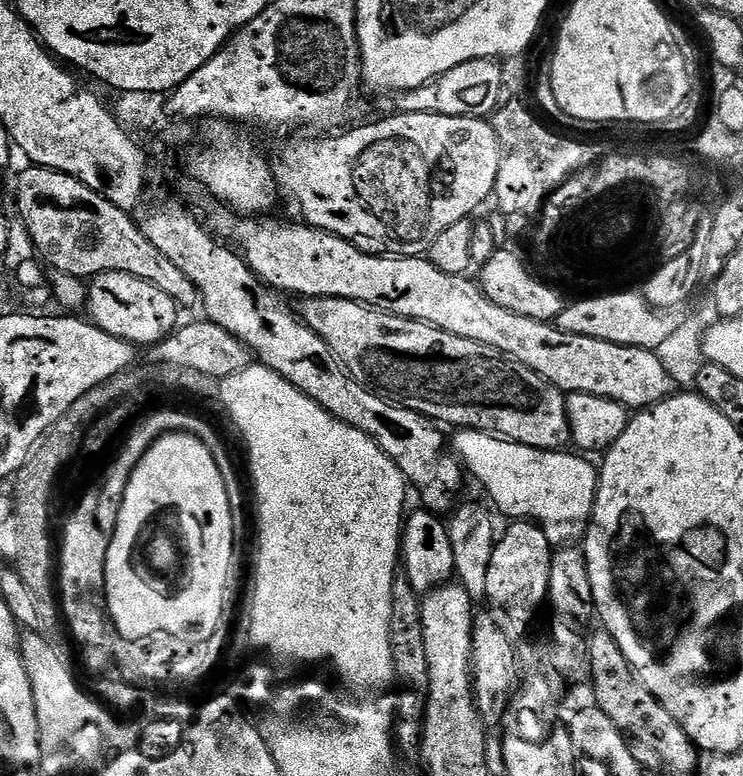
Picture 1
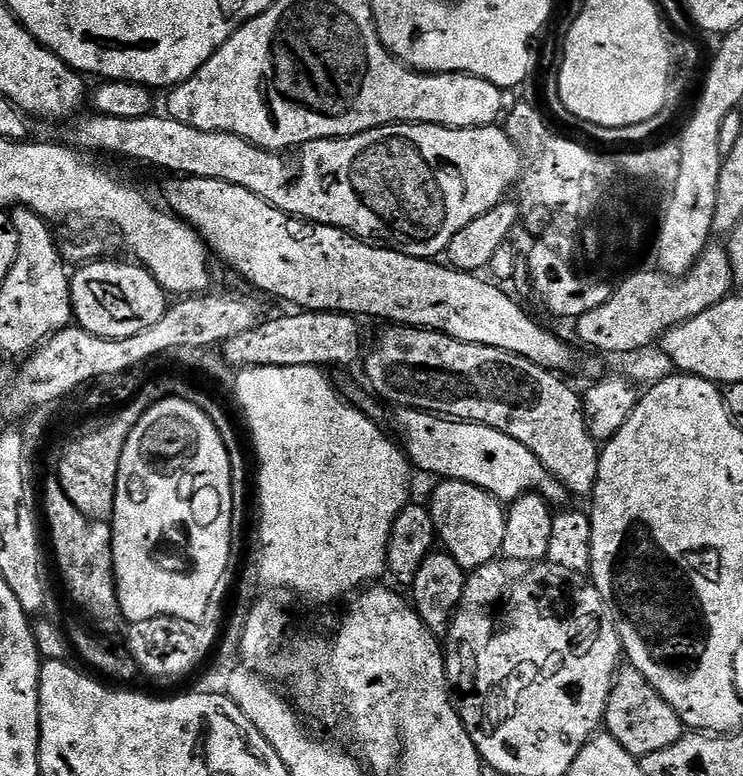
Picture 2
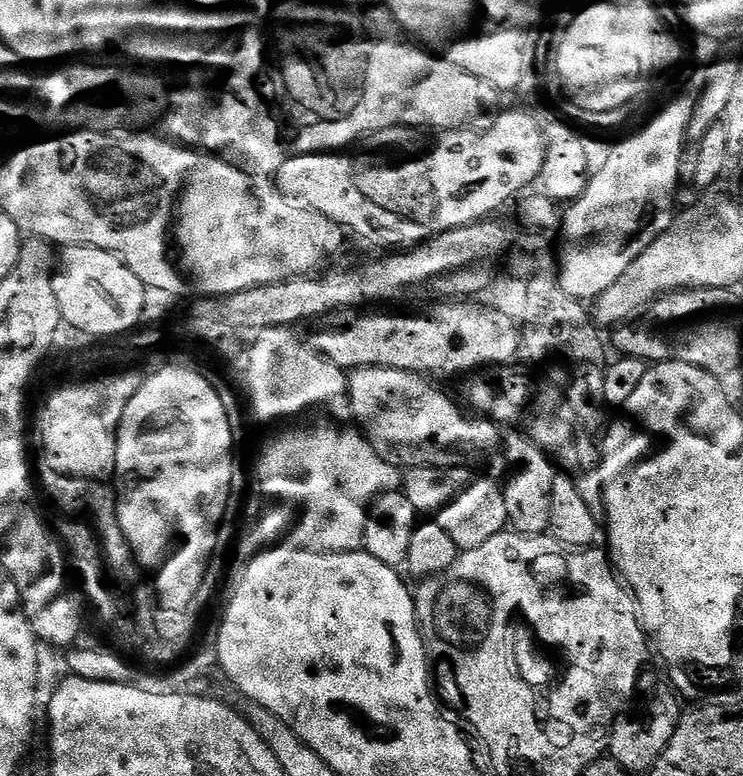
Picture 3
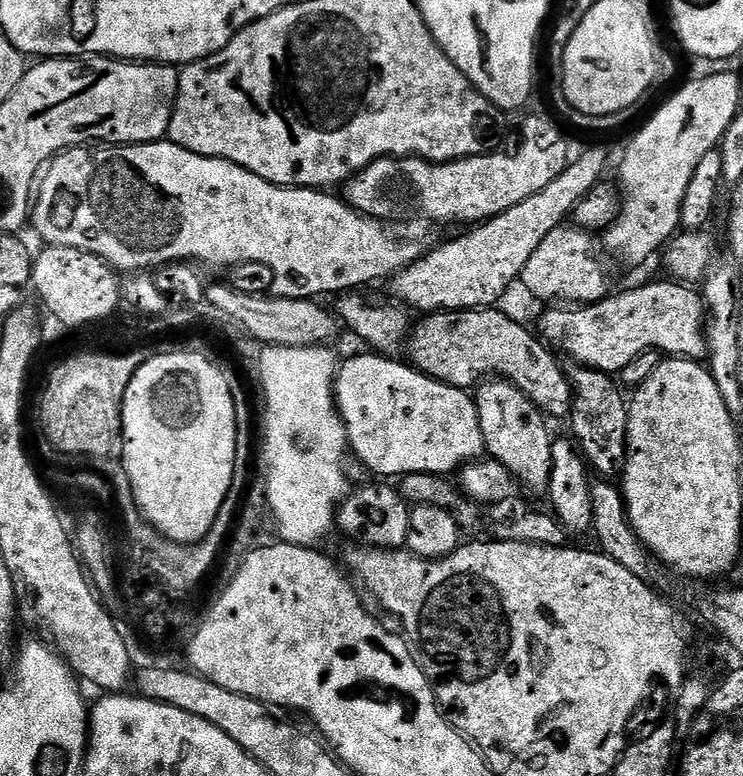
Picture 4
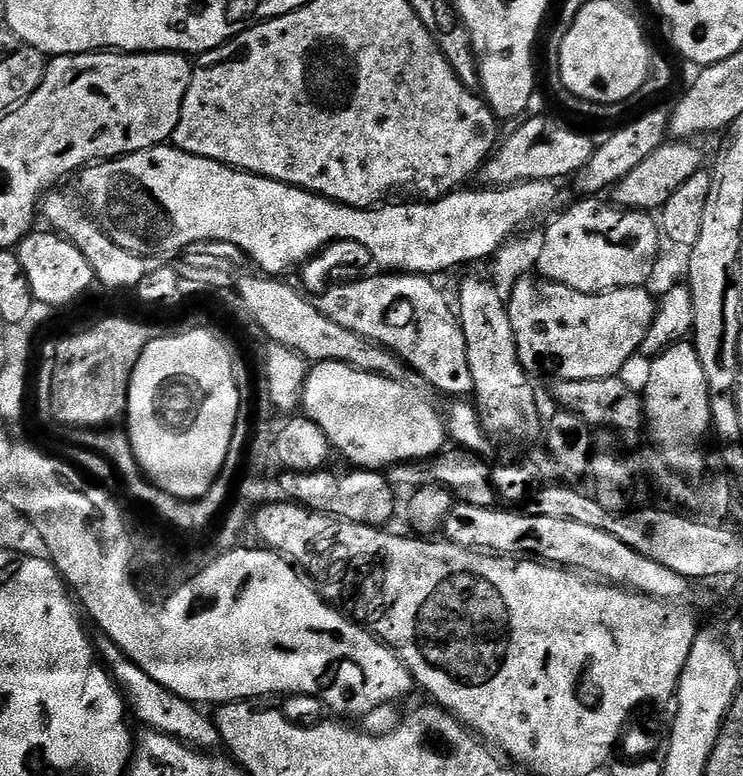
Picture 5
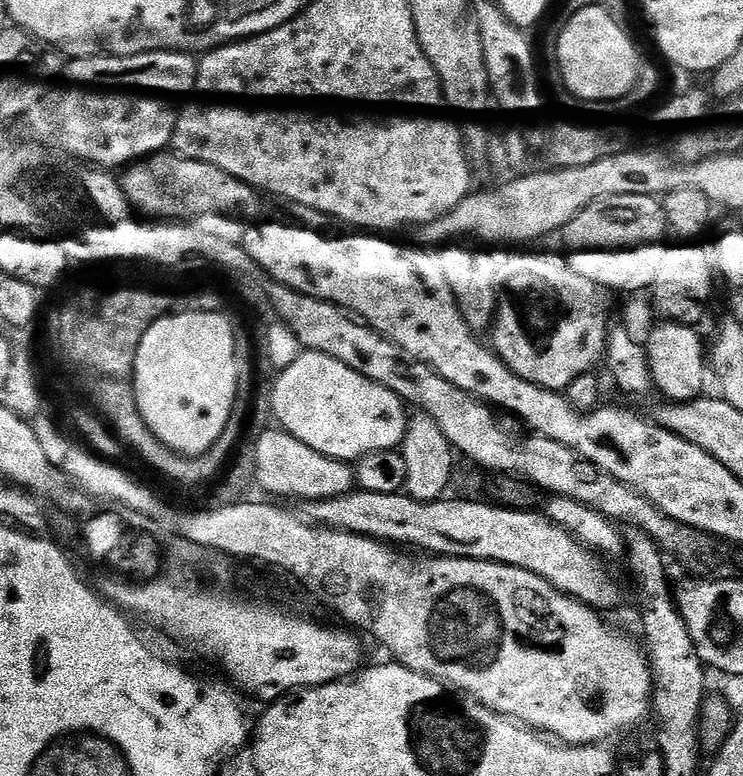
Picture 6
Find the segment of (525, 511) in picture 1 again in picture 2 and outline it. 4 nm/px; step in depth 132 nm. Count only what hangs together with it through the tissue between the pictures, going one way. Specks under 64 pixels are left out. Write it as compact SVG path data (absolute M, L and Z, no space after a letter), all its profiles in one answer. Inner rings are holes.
M401 407L397 412L396 422L404 438L402 447L419 471L421 468L424 472L433 472L436 478L472 483L501 502L511 502L527 492L534 492L553 505L565 503L564 485L548 473L522 442L514 442L510 434L502 434L485 424L470 424L467 420L449 420L431 412L420 412L417 408Z

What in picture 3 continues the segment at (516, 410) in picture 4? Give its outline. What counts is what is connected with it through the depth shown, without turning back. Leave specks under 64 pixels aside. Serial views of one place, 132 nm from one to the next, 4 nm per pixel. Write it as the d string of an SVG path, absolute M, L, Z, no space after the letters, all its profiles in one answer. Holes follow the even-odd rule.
M519 430L503 437L502 452L510 463L516 467L516 473L503 485L506 502L506 514L511 531L521 536L543 536L548 532L550 522L550 490L554 486L554 478L558 475L557 465L553 464L543 450Z

